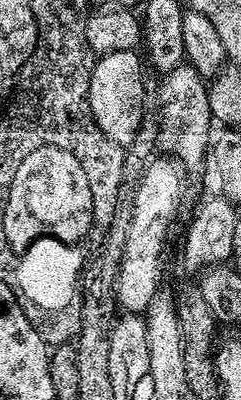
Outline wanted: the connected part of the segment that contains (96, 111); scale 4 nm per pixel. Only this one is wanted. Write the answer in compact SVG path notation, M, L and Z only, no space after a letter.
M137 51L113 52L98 56L90 79L90 109L104 134L123 146L133 145L144 119L142 103L146 100L146 84L142 81L144 60Z

